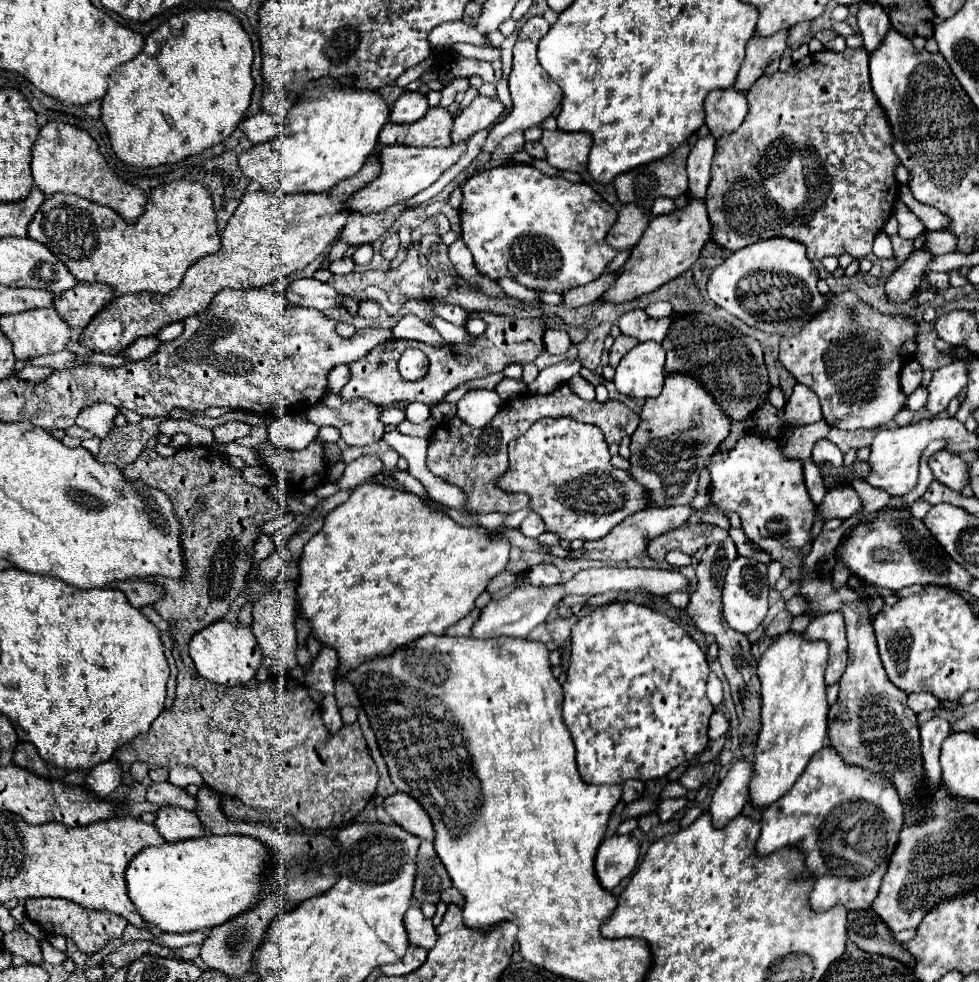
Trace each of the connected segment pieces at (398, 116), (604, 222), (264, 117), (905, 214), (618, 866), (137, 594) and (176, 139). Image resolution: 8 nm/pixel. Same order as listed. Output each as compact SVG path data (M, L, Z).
M403 92L391 108L391 120L397 124L411 124L423 118L429 110L427 96L421 92Z
M505 164L475 172L463 186L461 236L473 254L477 270L491 278L501 280L505 276L537 292L563 294L571 288L585 286L599 276L607 274L607 266L619 254L619 250L607 244L607 234L617 222L617 212L607 204L591 186L573 184L565 178L551 178L527 164Z
M259 112L255 116L245 118L239 124L239 130L243 136L249 138L251 144L259 144L263 140L271 140L277 134L281 134L281 124L275 122L275 116L269 112Z
M899 200L897 202L897 208L895 208L895 218L899 220L899 236L901 238L909 238L909 240L915 240L919 234L925 232L925 226L923 222Z
M611 836L605 838L597 850L595 872L605 890L613 890L623 878L627 878L639 860L639 842L635 836Z
M129 580L129 582L121 582L121 584L113 584L113 588L117 590L123 590L127 600L137 608L137 610L143 610L143 608L153 608L153 602L161 598L161 592L163 588L161 586L155 586L151 582L139 582L139 580Z
M199 8L199 10L185 10L185 12L175 14L169 20L165 20L155 32L151 32L147 36L145 48L133 60L117 66L115 76L109 80L109 88L107 88L107 94L105 94L103 104L101 104L101 120L107 126L109 140L111 140L111 146L113 146L113 152L117 154L117 158L121 158L127 164L147 168L147 166L179 162L179 160L183 160L187 156L195 156L195 154L203 152L205 148L211 148L211 146L223 142L237 128L237 124L245 118L245 112L247 112L247 108L251 104L251 94L253 94L253 88L255 88L255 82L253 82L253 76L251 76L251 64L253 64L251 38L249 38L249 34L243 30L241 22L233 14L229 14L225 10L215 10L215 8L207 8L207 10Z

